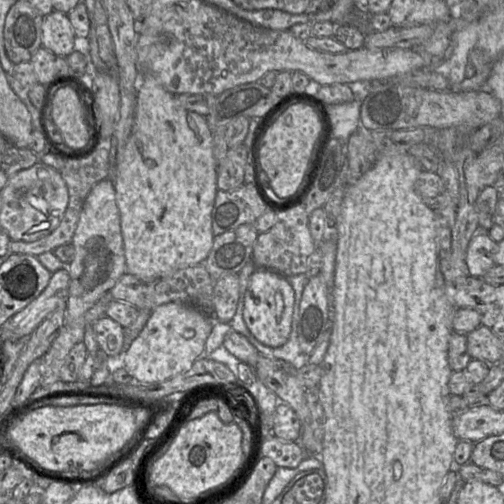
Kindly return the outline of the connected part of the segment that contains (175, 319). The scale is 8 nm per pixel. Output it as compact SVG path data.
M169 302L151 311L150 317L129 348L123 351L123 367L141 383L161 383L191 368L193 363L204 356L205 343L210 335L214 321L199 309L185 303Z

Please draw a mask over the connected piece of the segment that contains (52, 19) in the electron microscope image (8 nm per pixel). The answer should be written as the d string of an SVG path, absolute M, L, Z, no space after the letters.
M54 10L45 16L42 25L42 47L56 56L68 57L86 39L79 39L68 14Z

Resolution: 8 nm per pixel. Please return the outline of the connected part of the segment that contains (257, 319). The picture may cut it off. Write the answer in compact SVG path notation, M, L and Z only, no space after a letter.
M257 269L251 276L245 293L243 319L252 335L262 344L277 348L289 339L295 291L287 277L269 269Z

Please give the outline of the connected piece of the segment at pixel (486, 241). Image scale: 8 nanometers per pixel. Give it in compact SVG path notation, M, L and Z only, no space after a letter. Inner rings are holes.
M478 231L473 236L466 250L466 264L471 276L483 278L496 265L497 245L486 231Z

